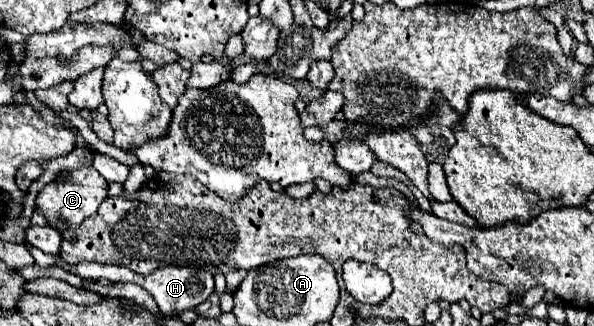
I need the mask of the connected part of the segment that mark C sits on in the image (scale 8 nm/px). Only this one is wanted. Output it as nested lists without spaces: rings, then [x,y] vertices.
[[[75,168],[75,170],[67,170],[61,174],[61,182],[49,182],[39,194],[37,194],[37,208],[45,214],[47,222],[55,228],[65,226],[65,224],[81,224],[85,218],[97,214],[99,204],[107,198],[107,180],[93,168]]]

